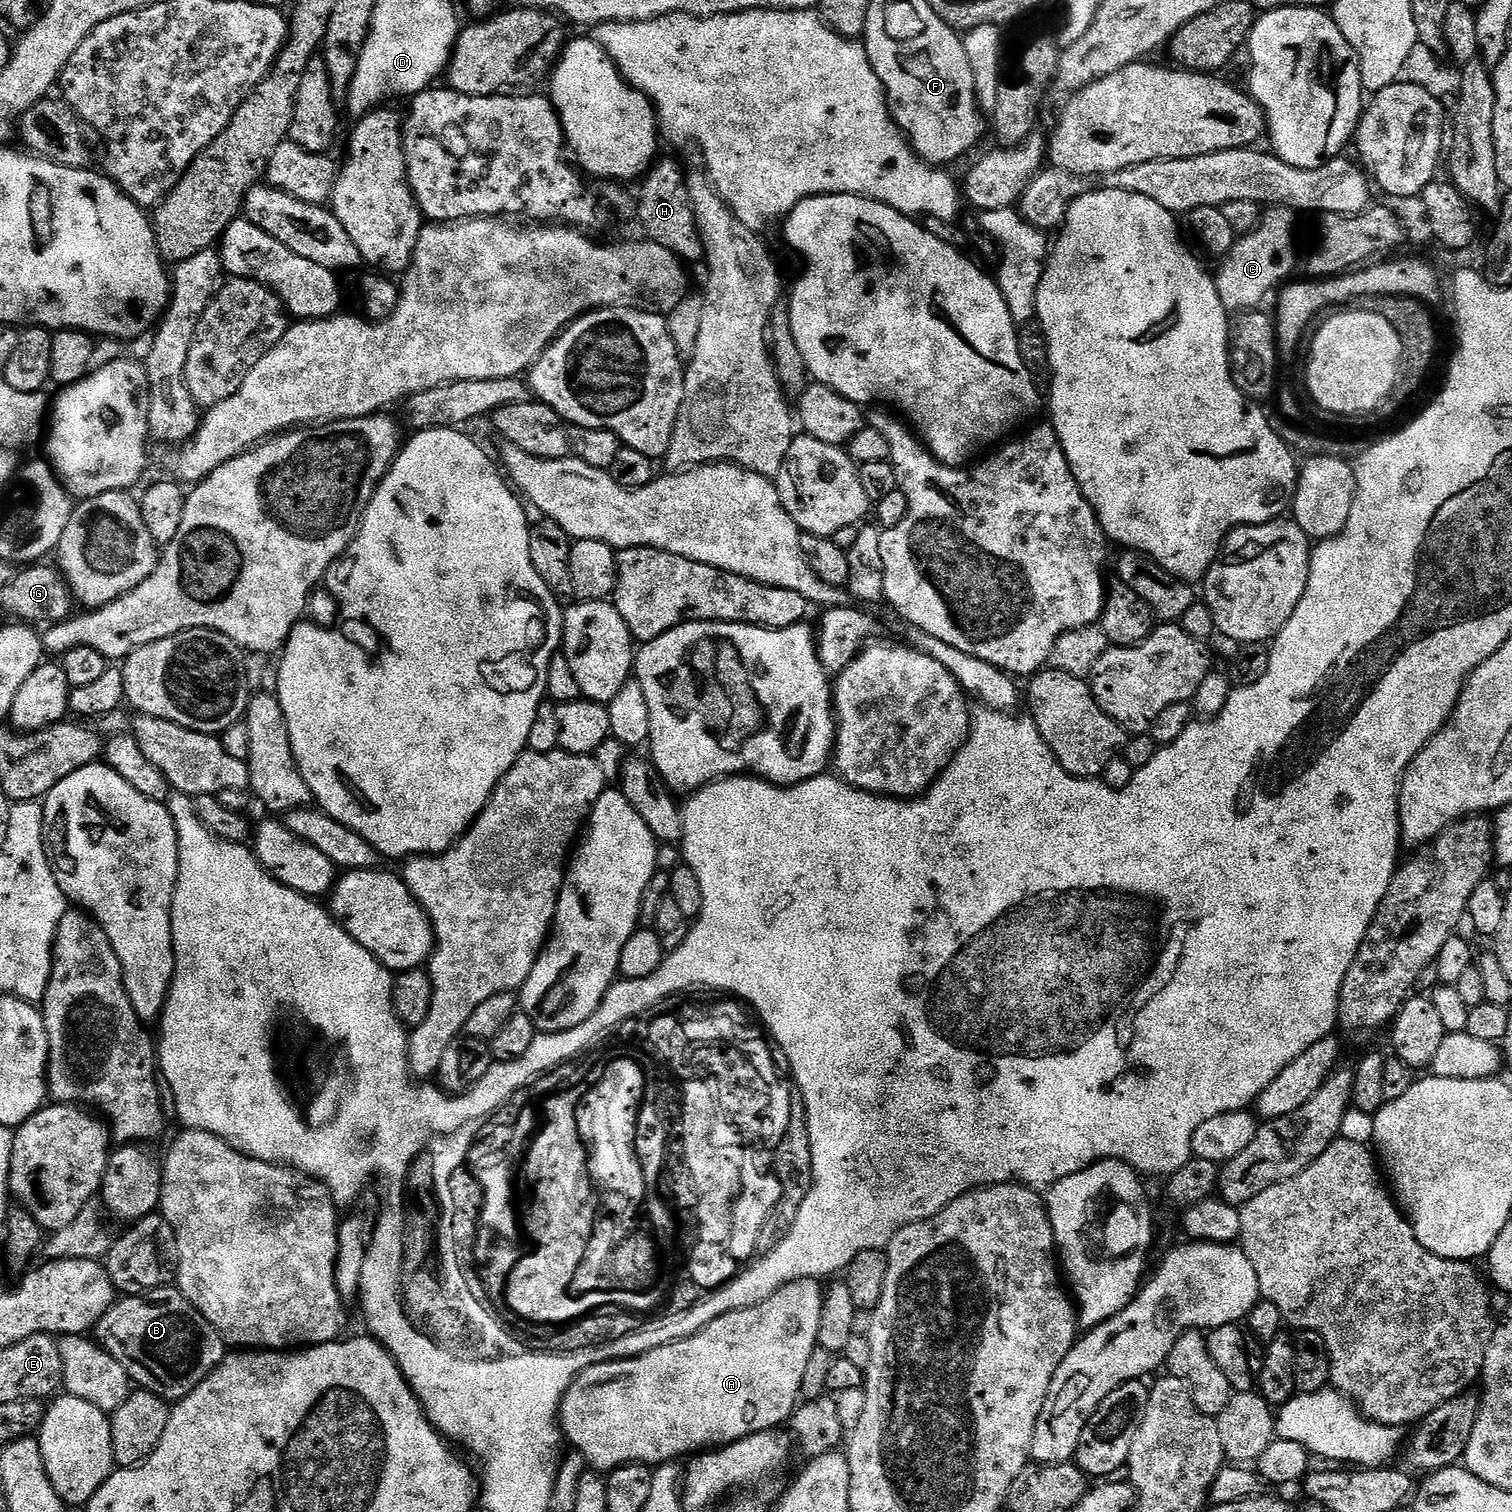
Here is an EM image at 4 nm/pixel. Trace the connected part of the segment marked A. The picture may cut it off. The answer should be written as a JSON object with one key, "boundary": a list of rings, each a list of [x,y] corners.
{"boundary":[[[795,1280],[786,1286],[782,1286],[769,1300],[758,1302],[746,1310],[734,1310],[725,1316],[714,1318],[707,1326],[696,1333],[688,1336],[685,1340],[676,1340],[673,1344],[663,1344],[654,1350],[650,1350],[641,1356],[635,1356],[629,1360],[611,1360],[598,1366],[590,1366],[582,1374],[576,1376],[576,1381],[566,1390],[564,1401],[560,1403],[560,1426],[564,1434],[565,1441],[571,1445],[575,1451],[585,1456],[585,1462],[589,1469],[600,1474],[613,1472],[616,1468],[621,1468],[624,1464],[646,1464],[649,1466],[659,1466],[665,1462],[675,1461],[676,1456],[683,1452],[696,1454],[701,1450],[711,1449],[713,1446],[723,1446],[733,1444],[735,1440],[741,1440],[747,1436],[753,1436],[759,1432],[771,1432],[779,1429],[780,1424],[789,1419],[798,1407],[801,1399],[800,1387],[802,1386],[802,1374],[806,1371],[806,1362],[810,1359],[810,1354],[818,1347],[820,1339],[818,1330],[820,1329],[820,1318],[824,1309],[825,1289],[820,1288],[821,1281]]]}

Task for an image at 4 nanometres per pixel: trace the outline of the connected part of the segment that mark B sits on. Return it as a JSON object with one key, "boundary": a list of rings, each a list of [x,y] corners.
{"boundary":[[[179,1287],[155,1288],[140,1296],[124,1296],[117,1299],[94,1329],[95,1339],[101,1348],[117,1360],[126,1370],[129,1381],[137,1389],[153,1392],[169,1402],[185,1400],[201,1382],[226,1359],[226,1341],[204,1315],[181,1294]]]}

